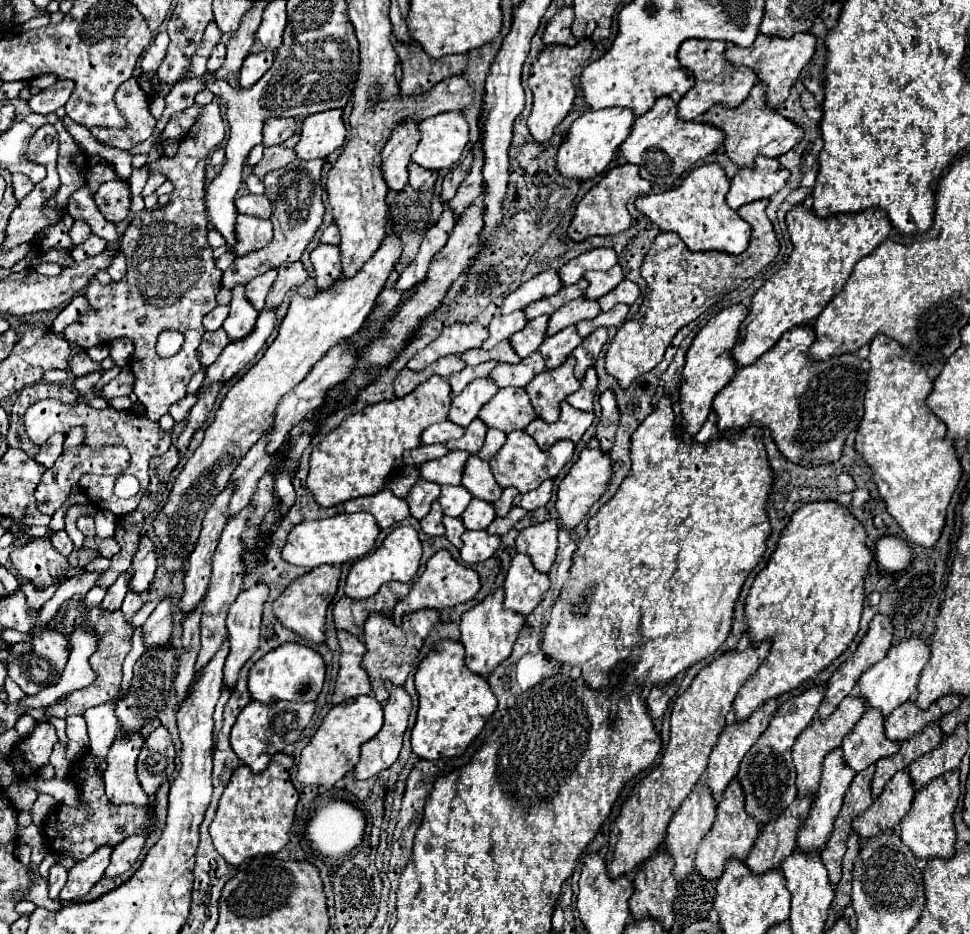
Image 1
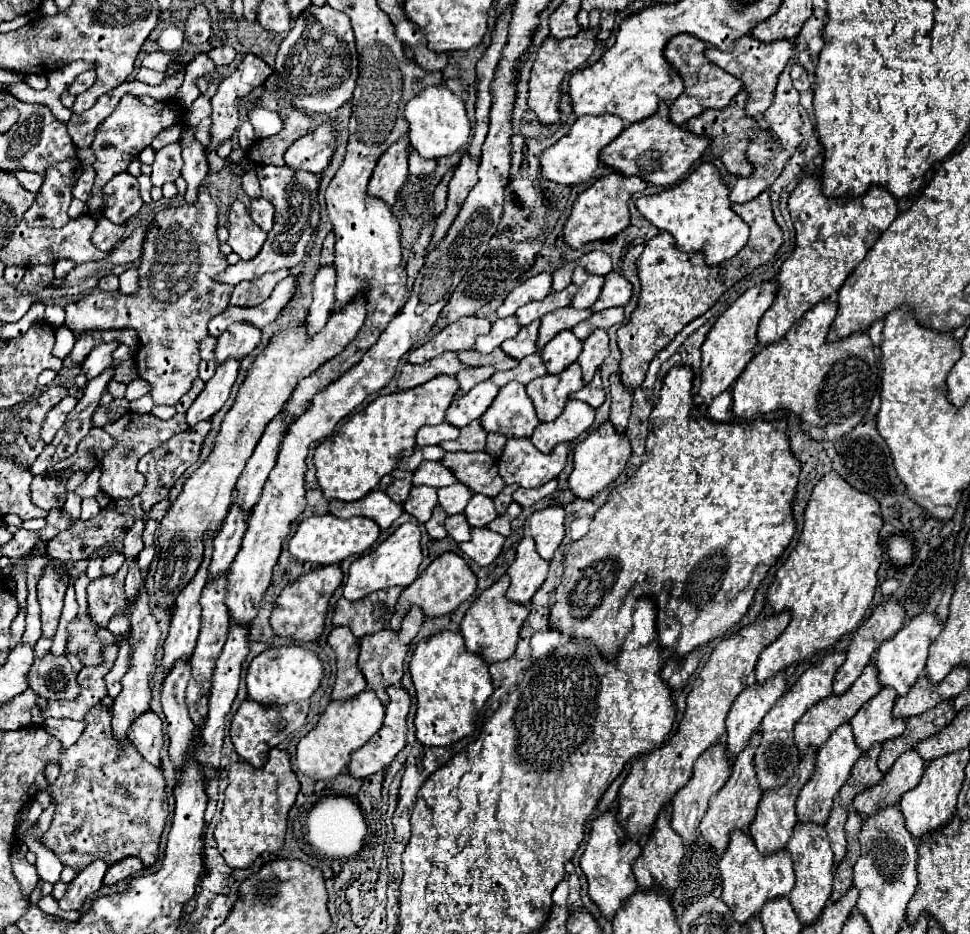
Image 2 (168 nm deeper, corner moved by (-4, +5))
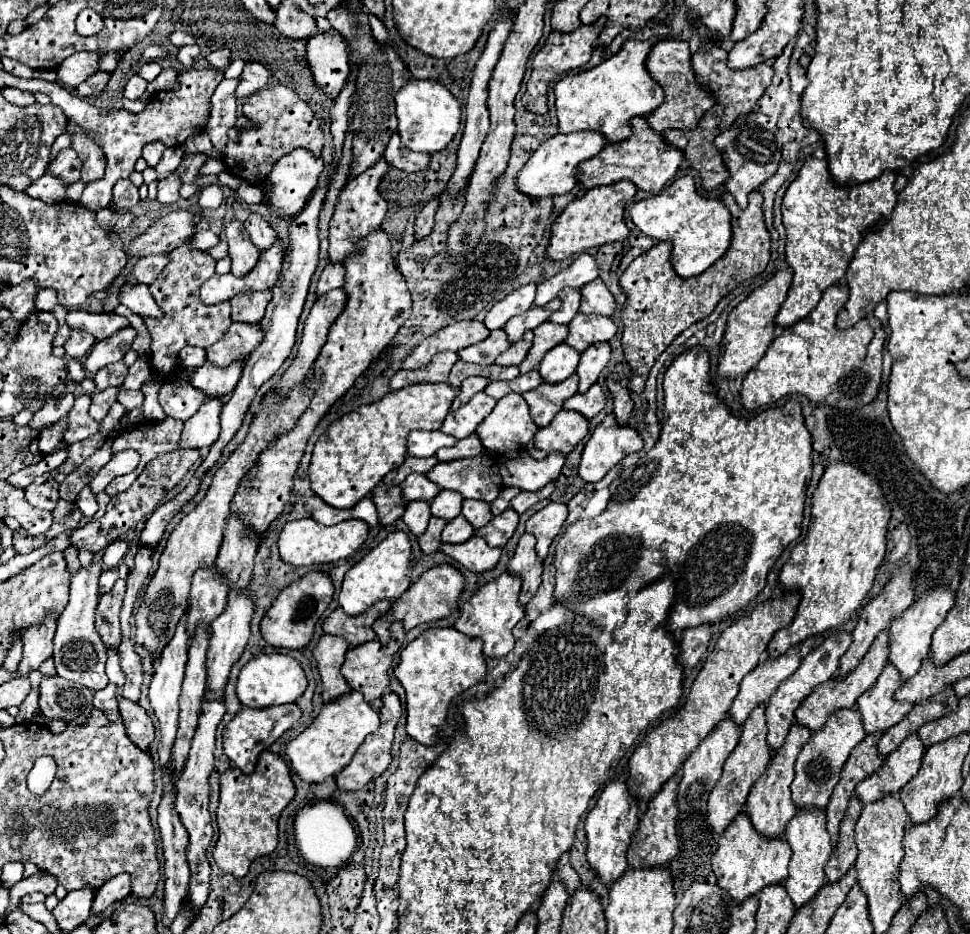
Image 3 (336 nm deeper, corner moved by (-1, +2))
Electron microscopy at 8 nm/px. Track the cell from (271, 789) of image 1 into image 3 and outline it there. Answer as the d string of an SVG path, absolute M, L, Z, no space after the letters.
M270 751L260 755L256 769L250 775L238 769L224 771L220 775L220 803L216 809L220 835L212 849L216 865L234 877L244 877L256 857L270 855L278 845L278 817L292 797L294 783L290 769L282 757Z

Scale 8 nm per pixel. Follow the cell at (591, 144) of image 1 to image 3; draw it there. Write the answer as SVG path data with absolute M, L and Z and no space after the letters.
M580 131L580 133L570 133L570 135L554 135L552 139L544 141L532 157L526 161L526 165L518 171L516 175L516 189L528 197L554 197L554 195L564 195L574 189L578 183L578 177L574 175L578 165L590 157L596 157L600 149L604 147L602 135L594 135L594 131Z

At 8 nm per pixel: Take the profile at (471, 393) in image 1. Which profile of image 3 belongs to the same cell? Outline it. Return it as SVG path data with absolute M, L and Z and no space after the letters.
M478 393L474 399L470 399L470 403L462 405L458 411L450 411L440 431L456 439L464 439L476 431L476 427L490 415L494 405L494 399L490 399L486 393Z

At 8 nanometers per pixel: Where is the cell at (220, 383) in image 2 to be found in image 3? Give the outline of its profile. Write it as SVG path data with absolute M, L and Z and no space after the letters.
M206 399L198 413L184 423L178 449L204 449L210 447L220 435L218 415L222 411L220 399Z

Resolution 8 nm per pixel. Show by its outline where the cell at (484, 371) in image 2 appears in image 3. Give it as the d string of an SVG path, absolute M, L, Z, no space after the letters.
M470 377L470 379L464 379L464 381L462 381L462 387L460 387L458 399L460 399L462 403L468 403L476 393L484 391L486 385L488 385L488 379L482 379L482 377Z

